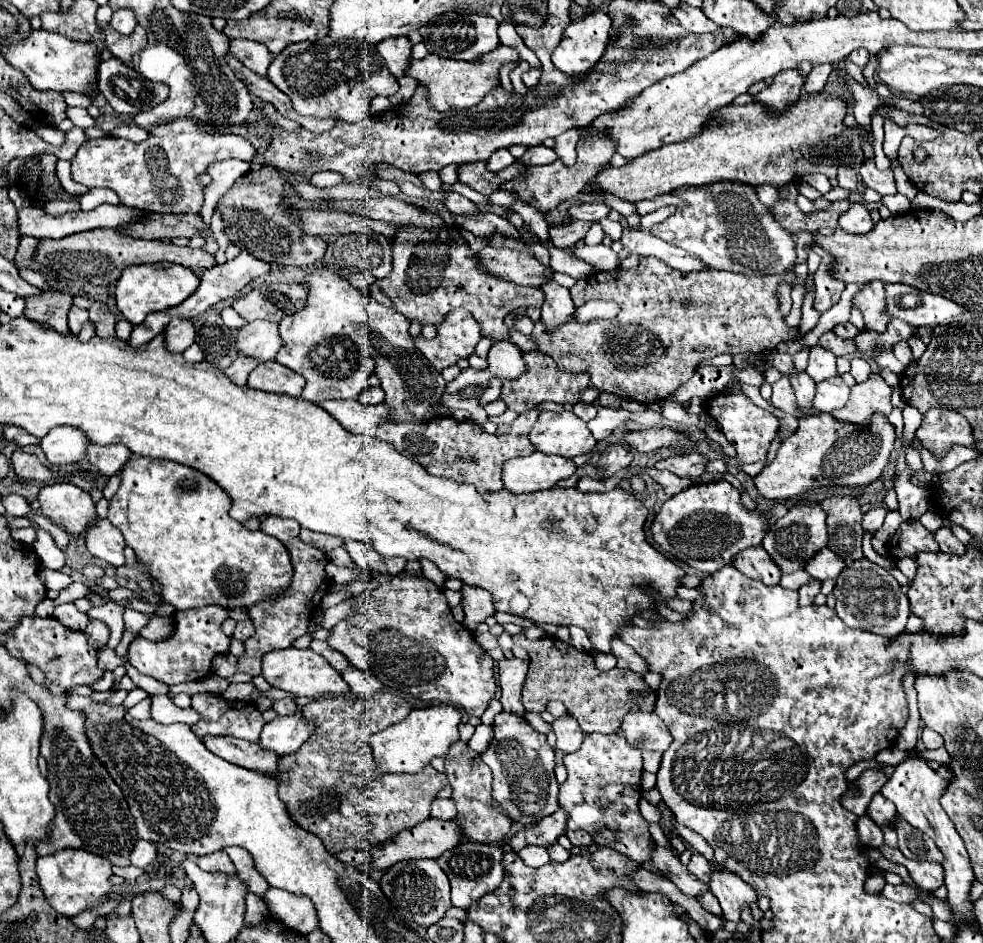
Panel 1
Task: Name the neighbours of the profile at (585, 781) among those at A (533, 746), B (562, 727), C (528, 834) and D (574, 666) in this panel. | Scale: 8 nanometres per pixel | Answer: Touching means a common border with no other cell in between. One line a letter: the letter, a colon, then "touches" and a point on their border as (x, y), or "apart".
A: touches (557, 796)
B: touches (570, 752)
C: touches (565, 818)
D: touches (602, 733)

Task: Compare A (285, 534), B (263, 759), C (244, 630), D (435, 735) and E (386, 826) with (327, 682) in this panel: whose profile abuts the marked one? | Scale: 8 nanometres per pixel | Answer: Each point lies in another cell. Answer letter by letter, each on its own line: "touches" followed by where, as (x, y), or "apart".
A: touches (269, 652)
B: apart
C: apart
D: apart
E: touches (331, 694)

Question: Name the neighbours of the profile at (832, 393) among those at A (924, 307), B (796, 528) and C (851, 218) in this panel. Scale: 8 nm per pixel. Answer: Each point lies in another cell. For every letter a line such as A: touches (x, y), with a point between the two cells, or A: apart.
A: apart
B: apart
C: apart

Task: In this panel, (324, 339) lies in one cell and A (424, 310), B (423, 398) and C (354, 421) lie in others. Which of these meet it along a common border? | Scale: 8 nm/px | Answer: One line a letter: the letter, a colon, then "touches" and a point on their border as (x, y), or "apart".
A: apart
B: touches (364, 302)
C: touches (338, 398)

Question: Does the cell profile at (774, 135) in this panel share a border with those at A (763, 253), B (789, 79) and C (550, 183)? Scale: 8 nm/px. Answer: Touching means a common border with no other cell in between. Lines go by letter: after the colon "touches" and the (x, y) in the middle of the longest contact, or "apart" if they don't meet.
A: touches (714, 181)
B: touches (789, 106)
C: touches (598, 173)

